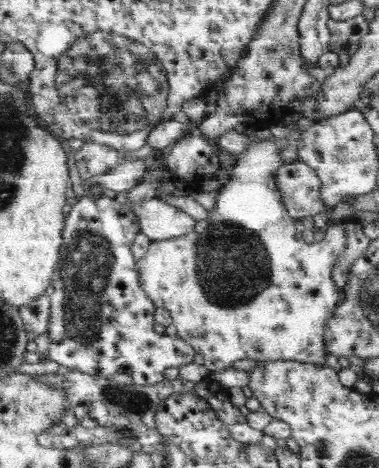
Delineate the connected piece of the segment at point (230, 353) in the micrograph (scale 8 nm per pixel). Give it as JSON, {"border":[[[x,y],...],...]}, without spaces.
{"border":[[[264,130],[256,132],[252,138],[248,138],[246,147],[238,155],[237,165],[231,171],[231,179],[220,189],[215,208],[208,212],[207,219],[197,222],[197,228],[185,236],[152,241],[147,253],[137,260],[136,268],[139,270],[139,277],[141,278],[141,288],[152,299],[156,307],[163,307],[169,311],[172,323],[177,328],[178,336],[182,341],[193,347],[199,355],[203,355],[204,365],[210,373],[231,369],[241,359],[243,361],[251,359],[260,362],[293,360],[324,365],[325,338],[323,337],[325,331],[327,331],[328,321],[339,307],[339,292],[331,279],[331,270],[334,261],[340,256],[342,249],[345,248],[345,230],[341,226],[329,226],[325,230],[324,240],[315,241],[311,246],[303,240],[296,239],[296,219],[289,214],[283,202],[282,192],[277,184],[277,171],[286,165],[285,161],[283,161],[283,149],[279,147],[279,141],[275,141],[271,134]]]}

